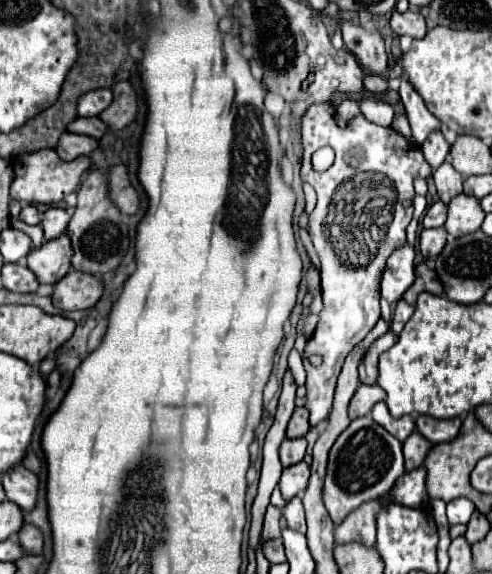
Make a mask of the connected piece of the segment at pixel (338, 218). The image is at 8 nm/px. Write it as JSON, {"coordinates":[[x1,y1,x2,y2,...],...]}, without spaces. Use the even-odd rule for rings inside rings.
{"coordinates":[[314,105,312,109,308,109,308,113,306,113,304,119,302,119,302,145,304,145,302,181,310,183,310,185,314,187,314,191,316,191,316,195,318,195,318,203,316,203,314,211,310,213,310,217,308,217,308,233,310,233,310,239,312,239,312,243,314,243,316,253,318,253,318,259,320,259,322,303,324,303,324,307,322,307,322,311,320,311,320,315,318,315,316,331,314,331,314,335,306,341,304,359,302,359,302,361,304,361,304,369,306,369,306,409,310,411,310,425,316,427,316,425,318,425,320,421,324,421,324,419,328,417,328,413,330,413,332,397,334,397,334,387,336,387,336,379,338,379,338,373,340,373,340,369,342,369,342,363,344,363,346,355,368,335,368,331,372,329,372,325,380,319,380,277,382,277,382,273,384,273,386,259,392,255,394,249,398,249,398,247,406,241,406,227,408,227,408,223,410,223,410,219,412,219,412,211,414,211,414,207,412,207,412,199,414,199,414,185,412,185,412,183,414,183,414,177,420,175,420,177,426,179,426,177,432,173,432,169,430,169,430,165,426,163,426,159,422,157,420,149,418,149,414,143,410,143,406,137,402,137,398,131,394,131,392,127,386,129,386,127,380,127,380,125,374,125,374,123,366,121,364,117,356,117,356,119,352,119,344,129,340,129,340,127,334,123,334,119,332,119,330,105],[324,145,328,145,328,147,332,147,332,149,336,151,336,159,334,159,334,165,332,165,328,171,316,173,316,171,312,169,312,161,310,161,310,159,312,159,312,153,314,153,318,147,324,147],[310,355,322,355,322,365,320,365,320,367,312,367,310,361,308,361]]}

